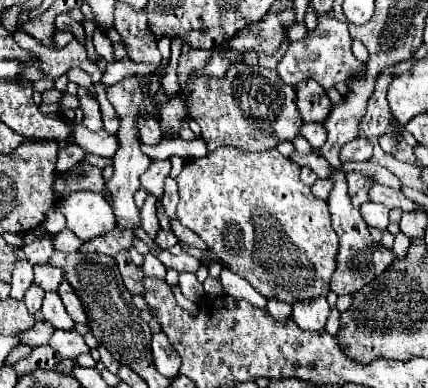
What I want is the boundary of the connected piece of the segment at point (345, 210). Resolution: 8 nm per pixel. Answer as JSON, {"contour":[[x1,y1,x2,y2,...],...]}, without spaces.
{"contour":[[335,173,335,175,331,175,331,179,333,179,335,187,333,187,327,203,329,203,329,211,331,211,331,219,333,219,333,229,339,235,339,253,337,253,337,269,335,269,329,285,331,285,333,293,343,295,343,293,359,291,363,285,367,285,377,275,381,275,395,261,395,253,371,239,371,233,369,233,365,221,361,219,359,209,355,209,349,201,345,175]]}

